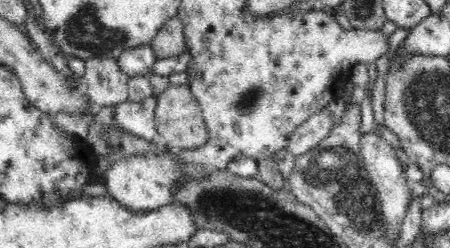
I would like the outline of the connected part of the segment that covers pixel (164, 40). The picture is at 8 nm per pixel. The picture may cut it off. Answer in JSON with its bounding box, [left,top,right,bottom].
[150,16,186,60]

